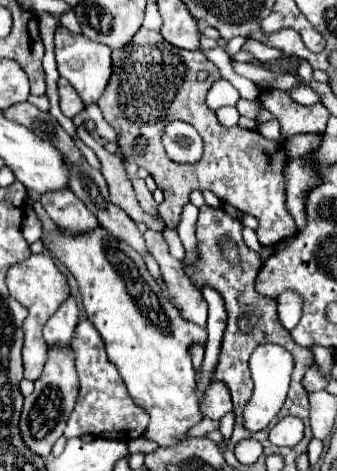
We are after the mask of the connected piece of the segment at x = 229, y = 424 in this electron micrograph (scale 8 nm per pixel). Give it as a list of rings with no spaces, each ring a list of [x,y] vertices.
[[[229,412],[227,416],[223,416],[223,420],[221,420],[221,426],[219,426],[219,432],[221,432],[223,440],[221,440],[221,442],[217,442],[217,446],[219,446],[219,448],[225,448],[225,446],[227,446],[229,438],[231,438],[231,432],[233,432],[233,422],[235,422],[235,418],[233,418],[233,412]]]

